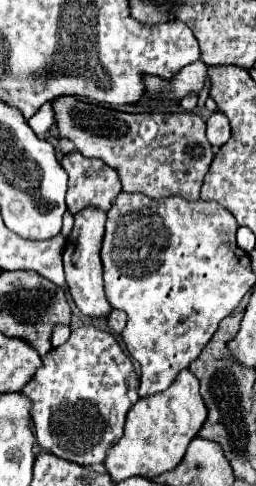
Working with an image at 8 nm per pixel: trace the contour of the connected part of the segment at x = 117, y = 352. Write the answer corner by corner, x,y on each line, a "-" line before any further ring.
91,325
79,327
77,331
71,333
65,345
51,349
43,357
43,365
37,369
33,379
23,387
23,393
33,401
31,419
35,425
37,443
45,451
83,467
103,463
107,451
121,439
125,415
139,399
137,391
139,391
139,377
133,369
131,359
123,353
123,349
119,347
117,339
111,333
99,331

